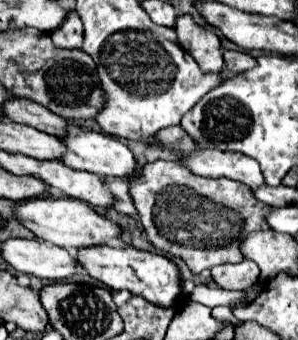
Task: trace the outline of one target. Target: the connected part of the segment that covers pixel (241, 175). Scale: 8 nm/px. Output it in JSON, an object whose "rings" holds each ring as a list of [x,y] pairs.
{"rings":[[[206,149],[198,153],[194,151],[188,157],[178,155],[178,159],[184,159],[190,171],[202,177],[226,177],[226,179],[240,181],[250,189],[258,189],[266,185],[258,161],[254,161],[252,157],[246,157],[244,153]]]}

